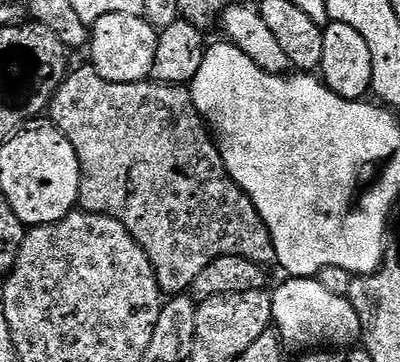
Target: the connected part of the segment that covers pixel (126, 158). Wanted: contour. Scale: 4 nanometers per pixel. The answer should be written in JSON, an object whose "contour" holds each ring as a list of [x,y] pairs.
{"contour":[[[84,65],[77,71],[76,68],[69,70],[65,75],[64,82],[57,89],[56,96],[53,97],[50,104],[51,115],[51,126],[59,129],[66,137],[66,141],[70,141],[70,145],[74,145],[74,153],[78,157],[80,166],[79,206],[95,215],[108,215],[112,219],[117,219],[122,225],[126,225],[130,237],[134,237],[134,241],[138,241],[138,245],[144,250],[146,257],[150,257],[150,265],[154,269],[158,285],[165,296],[185,294],[191,288],[194,277],[198,277],[198,273],[202,273],[202,269],[206,269],[206,265],[210,265],[210,261],[218,261],[218,257],[227,255],[246,257],[246,261],[254,261],[262,268],[267,268],[268,263],[270,265],[276,263],[276,250],[274,241],[270,237],[270,229],[266,229],[258,209],[254,209],[254,201],[250,201],[250,197],[236,184],[234,177],[230,177],[220,156],[220,151],[216,148],[212,132],[209,131],[207,123],[198,113],[192,100],[192,92],[187,86],[155,81],[115,83],[106,81],[106,77],[99,75],[90,65]]]}

